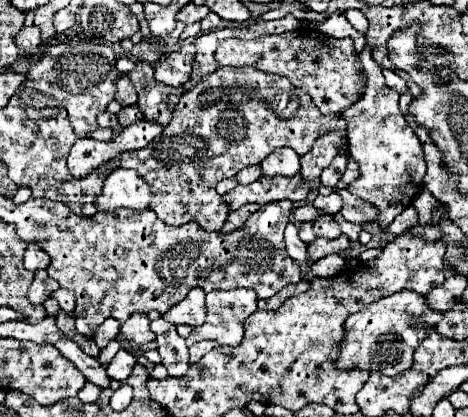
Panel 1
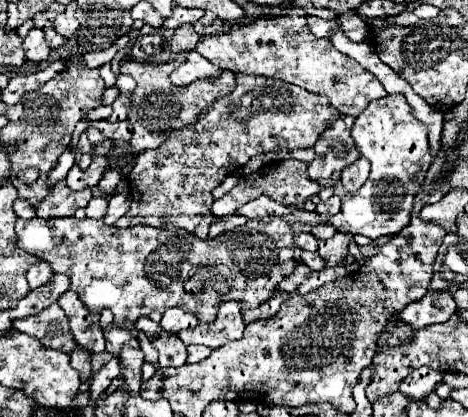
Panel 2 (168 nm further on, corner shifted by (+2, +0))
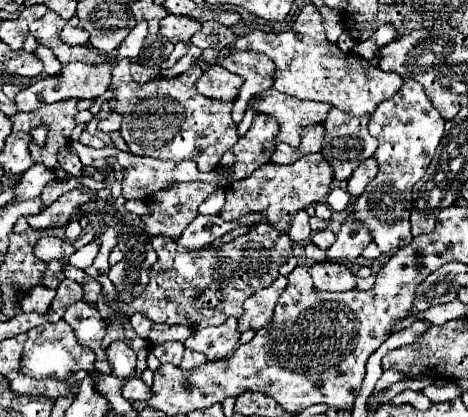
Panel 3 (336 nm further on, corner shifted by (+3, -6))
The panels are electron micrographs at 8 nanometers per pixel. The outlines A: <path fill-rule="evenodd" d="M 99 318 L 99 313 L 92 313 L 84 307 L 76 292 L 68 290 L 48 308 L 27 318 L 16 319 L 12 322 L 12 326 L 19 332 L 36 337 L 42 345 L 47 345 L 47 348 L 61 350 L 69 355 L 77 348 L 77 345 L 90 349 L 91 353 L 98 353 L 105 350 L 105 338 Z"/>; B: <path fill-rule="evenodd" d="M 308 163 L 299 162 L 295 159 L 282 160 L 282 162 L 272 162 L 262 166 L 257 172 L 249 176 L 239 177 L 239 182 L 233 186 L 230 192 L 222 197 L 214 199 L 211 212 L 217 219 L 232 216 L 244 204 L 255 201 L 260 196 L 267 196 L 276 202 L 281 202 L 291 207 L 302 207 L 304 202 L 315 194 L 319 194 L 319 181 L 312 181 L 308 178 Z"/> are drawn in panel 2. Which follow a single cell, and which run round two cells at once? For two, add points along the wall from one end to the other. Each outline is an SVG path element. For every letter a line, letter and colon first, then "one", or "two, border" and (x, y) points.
A: two, border (57, 301), (67, 317), (68, 327), (77, 344)
B: one

